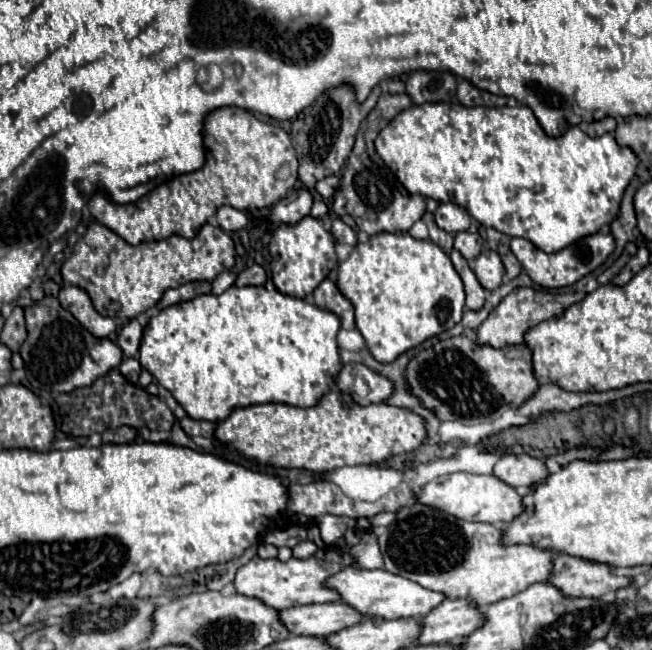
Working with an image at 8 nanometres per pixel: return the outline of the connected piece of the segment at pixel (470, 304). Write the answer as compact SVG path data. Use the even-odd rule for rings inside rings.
M457 250L451 252L451 260L453 260L455 270L459 272L459 276L463 280L463 286L465 286L465 306L469 310L479 310L483 306L483 302L485 302L485 290L481 288L479 280L475 278L473 270L469 268L467 260Z

